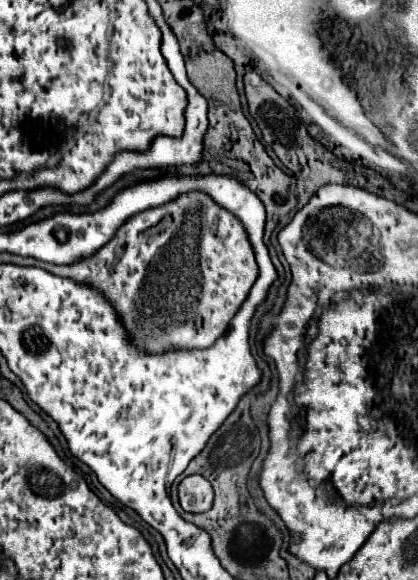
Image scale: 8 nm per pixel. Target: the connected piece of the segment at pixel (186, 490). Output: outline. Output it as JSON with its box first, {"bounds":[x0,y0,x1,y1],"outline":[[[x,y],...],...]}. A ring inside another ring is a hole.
{"bounds":[179,476,213,512],"outline":[[[187,476],[179,484],[179,502],[185,512],[207,512],[213,504],[213,488],[203,476]]]}

